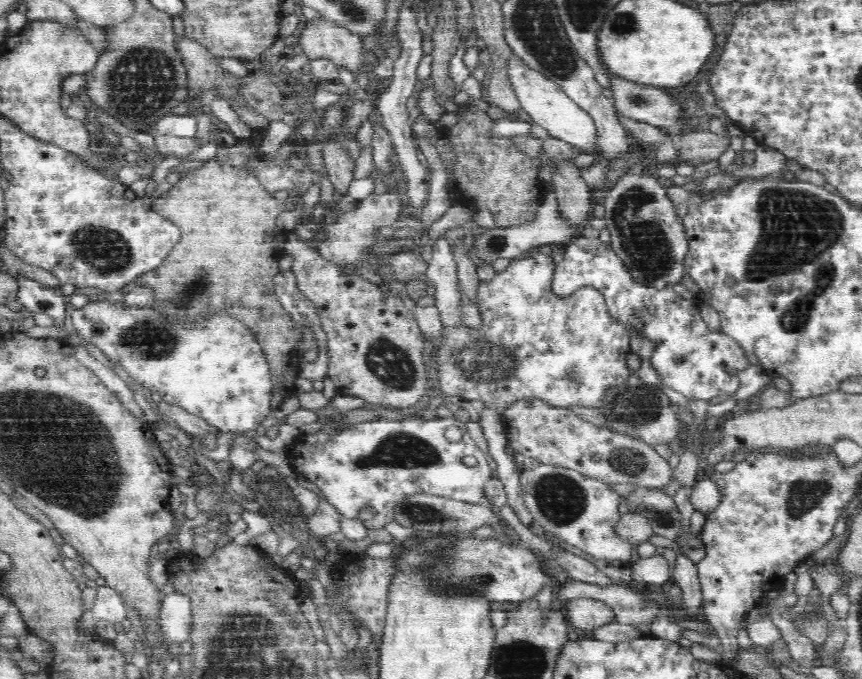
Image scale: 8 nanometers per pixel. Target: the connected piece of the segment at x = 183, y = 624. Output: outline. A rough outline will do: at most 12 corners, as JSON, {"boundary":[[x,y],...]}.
{"boundary":[[162,596],[157,628],[172,644],[186,642],[190,599]]}

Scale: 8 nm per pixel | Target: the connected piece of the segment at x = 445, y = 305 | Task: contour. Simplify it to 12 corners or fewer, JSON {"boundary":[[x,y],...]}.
{"boundary":[[446,235],[425,276],[441,323],[461,326],[457,264]]}

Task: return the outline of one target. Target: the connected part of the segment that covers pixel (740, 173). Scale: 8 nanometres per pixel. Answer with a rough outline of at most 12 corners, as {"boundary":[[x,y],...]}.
{"boundary":[[759,145],[754,162],[731,177],[762,178],[785,167],[786,155]]}

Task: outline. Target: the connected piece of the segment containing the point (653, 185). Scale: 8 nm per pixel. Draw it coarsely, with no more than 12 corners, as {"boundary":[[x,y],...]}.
{"boundary":[[622,174],[602,203],[633,281],[684,278],[683,219],[656,177]]}

